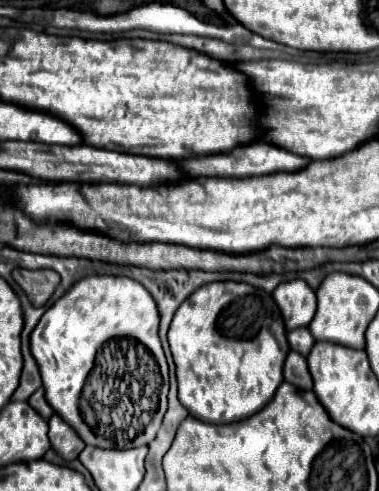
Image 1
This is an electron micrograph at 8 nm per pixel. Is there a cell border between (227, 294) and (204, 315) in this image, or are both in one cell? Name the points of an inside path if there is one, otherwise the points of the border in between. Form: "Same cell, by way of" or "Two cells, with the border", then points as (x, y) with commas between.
Same cell, by way of (213, 305)

